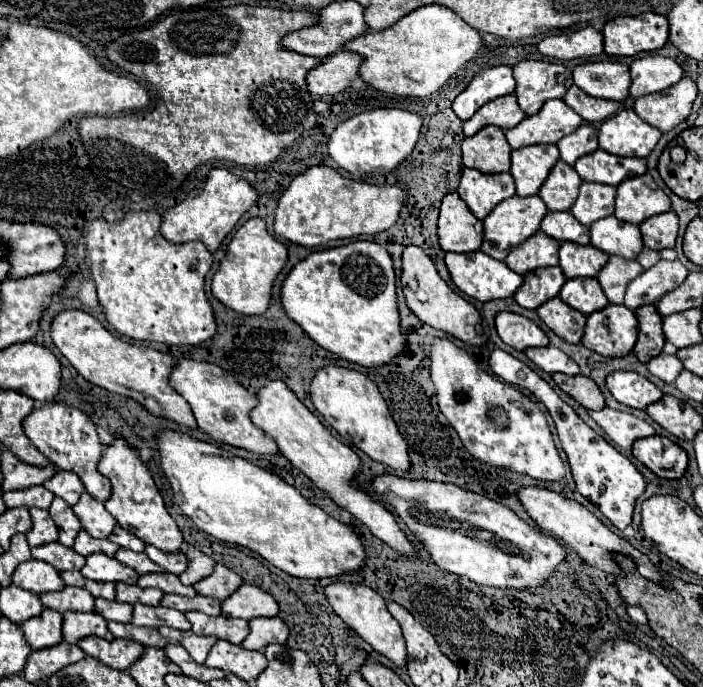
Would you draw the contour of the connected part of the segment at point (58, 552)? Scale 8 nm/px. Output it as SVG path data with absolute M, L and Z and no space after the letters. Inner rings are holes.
M50 542L50 544L44 544L44 546L32 548L32 558L48 562L60 572L62 570L80 570L86 562L84 556L76 554L72 548L66 548L58 542Z

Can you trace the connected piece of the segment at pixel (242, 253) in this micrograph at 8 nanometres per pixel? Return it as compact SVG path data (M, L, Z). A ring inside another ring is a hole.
M250 218L228 242L218 272L212 278L212 294L224 306L238 314L264 314L270 302L270 290L276 274L288 260L286 246L268 234L262 218Z

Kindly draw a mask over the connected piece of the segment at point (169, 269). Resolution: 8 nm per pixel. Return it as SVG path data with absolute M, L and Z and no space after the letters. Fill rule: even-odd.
M128 212L120 222L110 224L104 218L86 220L80 230L90 258L90 272L96 282L100 306L110 326L126 338L164 342L164 344L200 344L214 336L216 320L204 294L204 276L212 266L212 254L200 242L172 244L160 236L160 216L156 212Z

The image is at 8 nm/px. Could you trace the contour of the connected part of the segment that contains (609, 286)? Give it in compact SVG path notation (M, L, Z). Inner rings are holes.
M610 256L606 266L598 274L598 282L612 304L622 304L624 290L630 280L640 276L644 268L636 260L626 260L620 256Z

